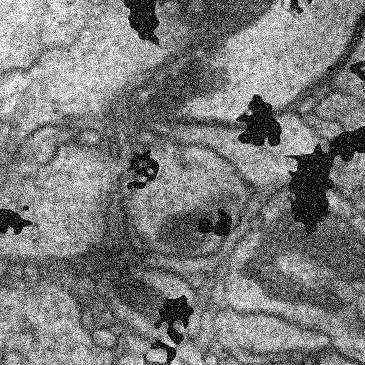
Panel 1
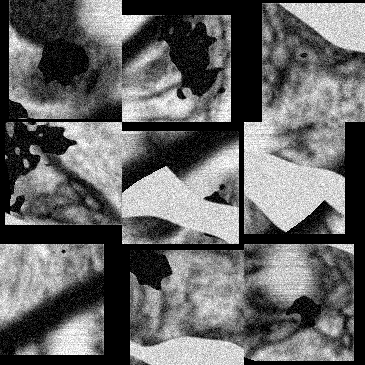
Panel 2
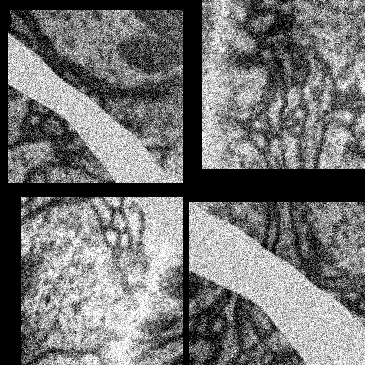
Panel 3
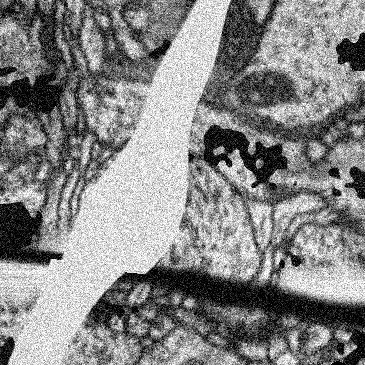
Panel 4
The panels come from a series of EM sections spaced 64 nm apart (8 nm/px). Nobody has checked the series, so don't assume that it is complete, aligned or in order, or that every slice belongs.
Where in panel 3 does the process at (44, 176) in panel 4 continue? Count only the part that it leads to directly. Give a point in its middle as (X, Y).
(346, 116)

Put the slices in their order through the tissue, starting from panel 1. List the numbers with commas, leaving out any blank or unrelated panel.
1, 2, 3, 4

